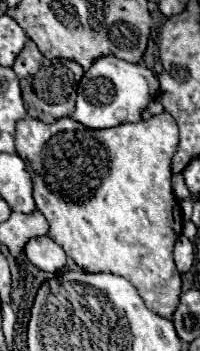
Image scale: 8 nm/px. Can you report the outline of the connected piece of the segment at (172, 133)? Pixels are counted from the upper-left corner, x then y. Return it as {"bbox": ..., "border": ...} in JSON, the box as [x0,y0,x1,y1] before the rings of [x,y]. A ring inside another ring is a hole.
{"bbox":[16,111,184,319],"border":[[[166,111],[160,113],[160,115],[154,115],[146,121],[140,121],[140,123],[122,123],[118,127],[112,127],[112,129],[98,129],[98,131],[88,131],[82,123],[70,119],[70,117],[64,117],[64,119],[58,119],[56,123],[40,123],[40,119],[32,119],[32,117],[26,117],[22,119],[20,123],[16,123],[16,153],[24,159],[26,167],[30,169],[32,173],[32,183],[34,183],[34,201],[36,201],[36,207],[42,211],[42,215],[46,217],[48,225],[50,225],[50,231],[48,235],[66,251],[68,257],[72,257],[76,261],[76,265],[80,265],[84,271],[88,273],[114,273],[114,275],[120,275],[120,277],[126,277],[140,293],[140,297],[144,299],[146,307],[166,319],[172,317],[174,309],[178,307],[178,301],[180,301],[180,273],[174,265],[174,259],[172,259],[172,247],[174,247],[174,241],[178,239],[178,235],[182,233],[182,221],[184,221],[184,215],[182,215],[182,209],[178,205],[178,199],[172,191],[172,157],[176,153],[176,147],[178,147],[178,127],[176,127],[176,121],[172,119],[172,115],[168,115]]]}

